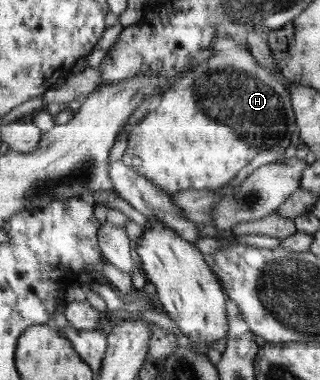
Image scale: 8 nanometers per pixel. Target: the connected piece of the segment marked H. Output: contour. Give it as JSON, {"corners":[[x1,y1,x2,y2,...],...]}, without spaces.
{"corners":[[218,32,214,54,208,60,192,67,162,95,155,112,148,114,134,126,123,161,140,175,152,180,171,195,184,190,214,190,224,187,240,175,240,171,256,157,256,147,289,151,292,136,297,135,298,124,291,93,268,69,258,63,246,37,234,37]]}

